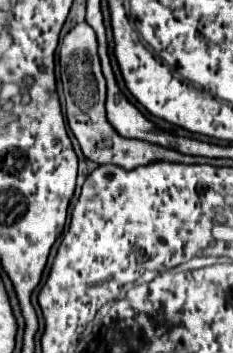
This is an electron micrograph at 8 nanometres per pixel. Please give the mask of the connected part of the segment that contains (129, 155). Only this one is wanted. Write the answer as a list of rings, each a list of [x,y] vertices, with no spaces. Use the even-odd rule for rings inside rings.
[[[87,22],[77,24],[59,46],[59,66],[61,66],[61,82],[65,92],[65,116],[71,132],[75,134],[83,156],[93,160],[95,164],[115,164],[123,170],[133,170],[139,166],[147,166],[153,162],[185,162],[185,164],[209,164],[209,158],[201,156],[185,156],[175,150],[157,148],[155,144],[145,144],[139,140],[121,140],[109,122],[105,120],[105,78],[101,74],[101,64],[97,56],[97,38],[93,28]]]

